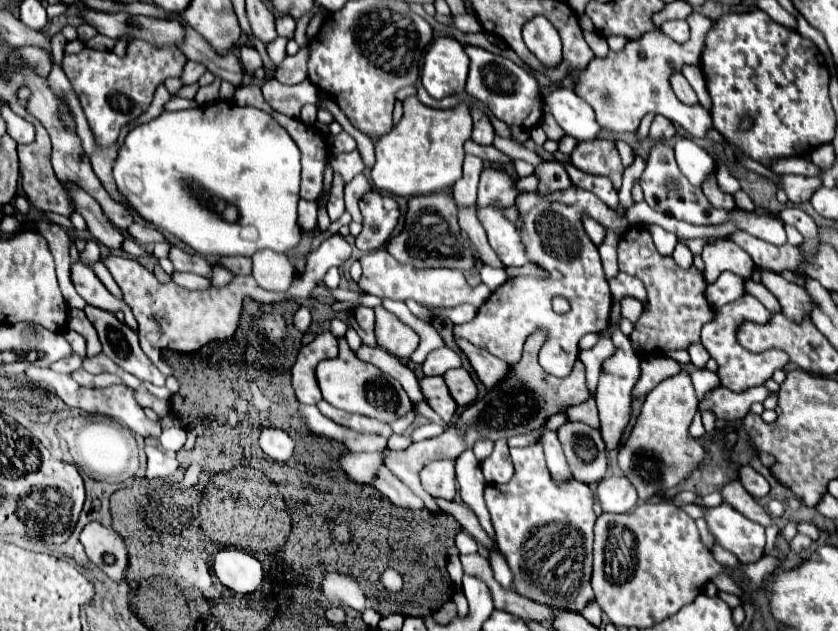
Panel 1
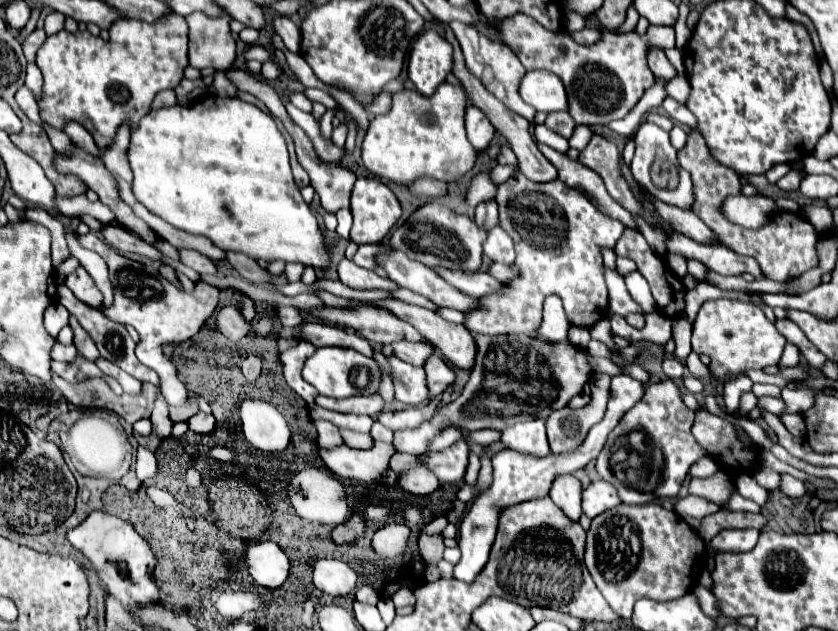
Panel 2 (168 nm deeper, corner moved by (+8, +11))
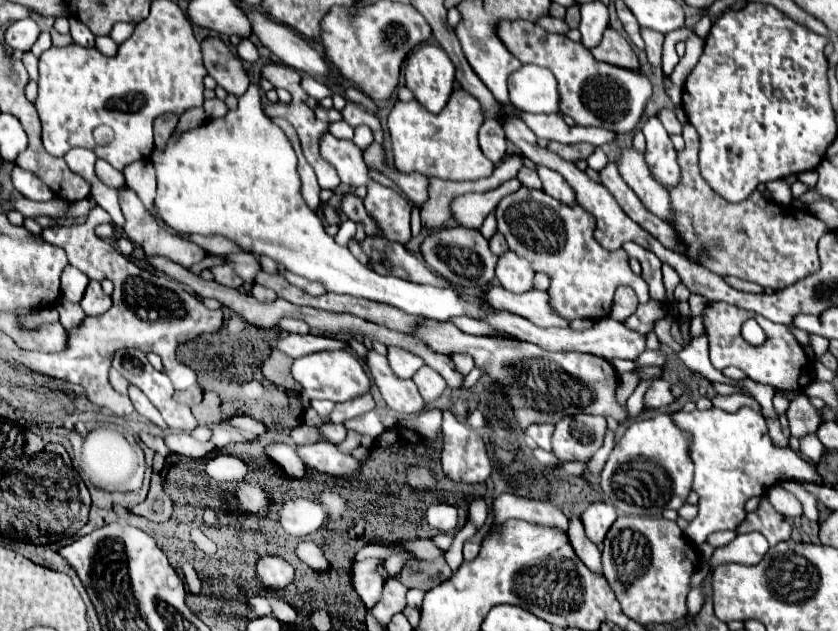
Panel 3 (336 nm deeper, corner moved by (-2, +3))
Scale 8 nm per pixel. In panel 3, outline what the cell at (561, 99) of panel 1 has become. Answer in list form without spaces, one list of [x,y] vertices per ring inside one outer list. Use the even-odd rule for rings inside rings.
[[[523,64],[509,76],[509,102],[521,112],[551,114],[559,112],[555,76],[535,64]]]

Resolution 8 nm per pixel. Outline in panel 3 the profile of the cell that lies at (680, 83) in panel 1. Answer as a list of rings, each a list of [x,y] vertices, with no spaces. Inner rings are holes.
[[[641,28],[641,38],[645,42],[647,58],[653,66],[661,66],[661,46],[663,46],[663,34],[657,34],[655,30]]]

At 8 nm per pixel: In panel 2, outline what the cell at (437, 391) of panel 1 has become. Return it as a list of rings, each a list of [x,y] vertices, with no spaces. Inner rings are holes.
[[[389,356],[389,362],[393,366],[395,378],[395,398],[403,404],[423,404],[429,400],[429,392],[427,392],[427,374],[423,368],[419,366],[411,366],[395,356]]]

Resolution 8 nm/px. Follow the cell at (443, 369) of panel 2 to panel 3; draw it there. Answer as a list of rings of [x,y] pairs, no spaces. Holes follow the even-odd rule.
[[[423,366],[421,370],[417,370],[417,374],[411,380],[417,384],[419,394],[421,394],[421,398],[427,404],[433,402],[433,400],[437,400],[443,394],[443,390],[447,388],[445,380],[433,368],[429,368],[429,366]]]

